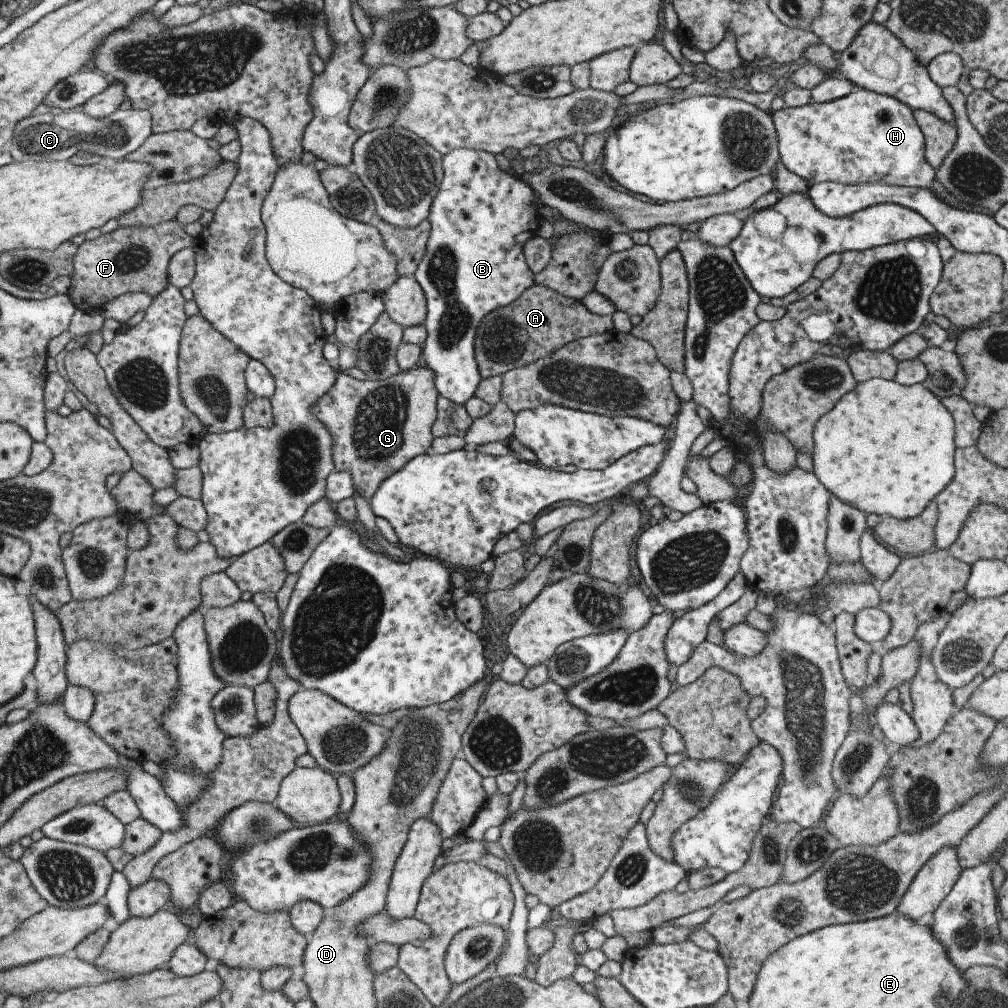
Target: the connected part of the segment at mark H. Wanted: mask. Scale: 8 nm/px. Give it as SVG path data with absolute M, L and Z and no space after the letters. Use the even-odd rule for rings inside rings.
M855 88L843 98L823 104L809 102L800 107L786 107L779 111L772 111L771 117L778 142L779 160L784 164L784 167L789 170L789 172L795 173L797 176L799 176L799 178L805 179L809 185L825 181L835 181L846 185L880 182L888 185L921 187L929 189L929 186L933 184L933 179L936 178L936 170L931 168L931 166L929 166L925 160L924 136L921 134L917 123L914 121L912 108L909 105L903 104L894 96L885 93L876 93L865 88Z

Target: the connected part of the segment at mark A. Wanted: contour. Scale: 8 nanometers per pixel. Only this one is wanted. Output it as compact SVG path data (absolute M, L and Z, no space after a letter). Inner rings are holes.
M533 284L526 288L512 303L503 308L496 308L495 311L491 311L480 320L474 334L474 359L482 379L501 376L509 369L522 367L541 357L549 356L554 350L561 348L568 342L581 337L598 335L611 329L611 315L599 316L590 313L580 300L564 297L554 290Z

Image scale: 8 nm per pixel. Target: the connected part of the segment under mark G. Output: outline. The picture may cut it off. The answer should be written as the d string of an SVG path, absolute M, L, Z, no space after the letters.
M419 364L381 381L357 380L337 371L332 387L312 404L309 412L329 433L333 472L349 473L352 481L351 498L352 494L357 492L371 504L373 493L382 480L403 468L408 460L426 453L434 439L430 428L436 417L437 397L439 396L434 385L434 374L430 368Z

